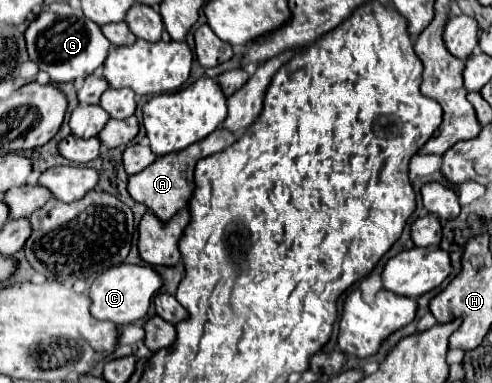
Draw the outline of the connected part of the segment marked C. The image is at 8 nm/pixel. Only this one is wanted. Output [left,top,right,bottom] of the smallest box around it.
[89,263,163,325]

